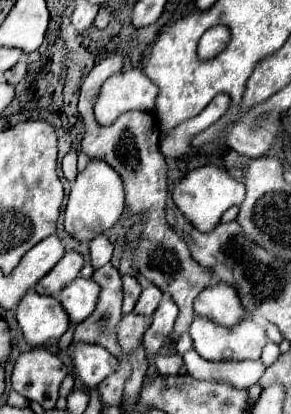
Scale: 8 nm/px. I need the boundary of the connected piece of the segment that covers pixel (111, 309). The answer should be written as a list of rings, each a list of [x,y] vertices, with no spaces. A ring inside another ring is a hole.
[[[112,263],[94,271],[92,279],[102,287],[98,309],[74,329],[74,343],[94,343],[108,349],[116,359],[124,357],[124,351],[116,339],[116,327],[122,321],[122,281]]]

